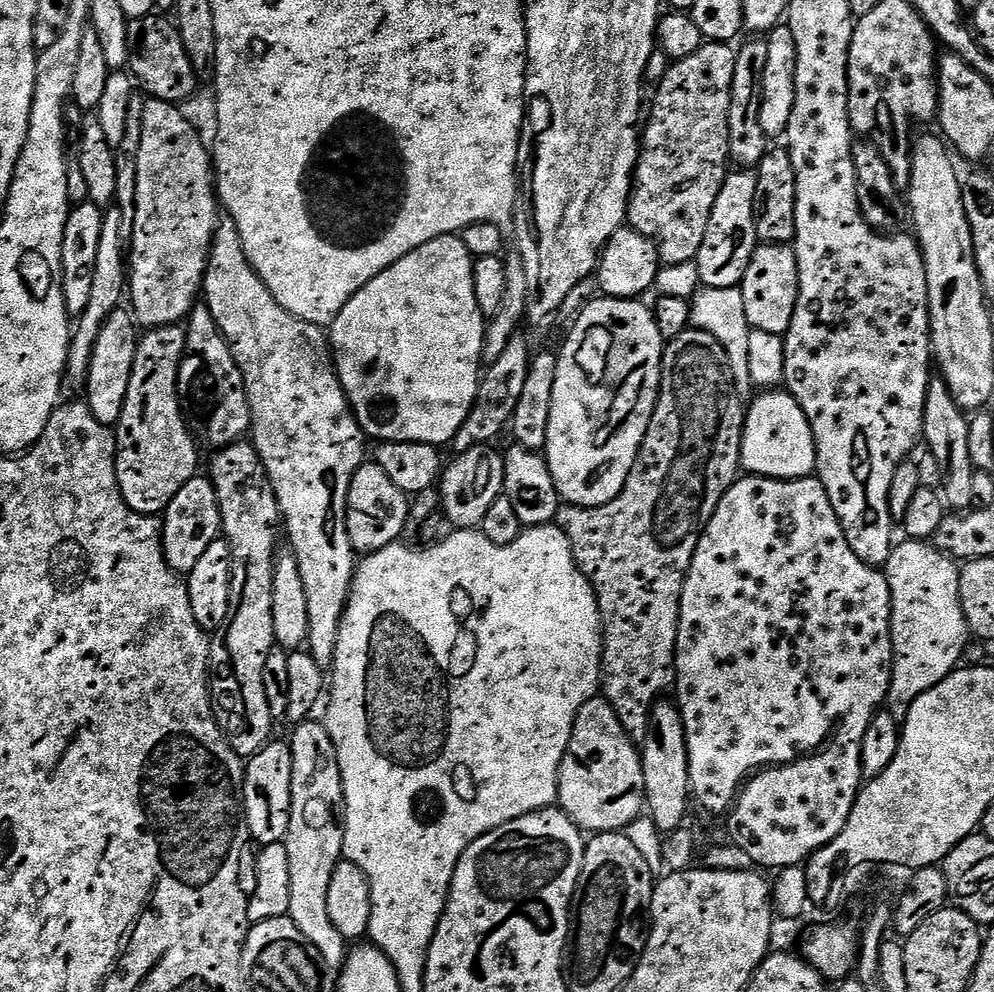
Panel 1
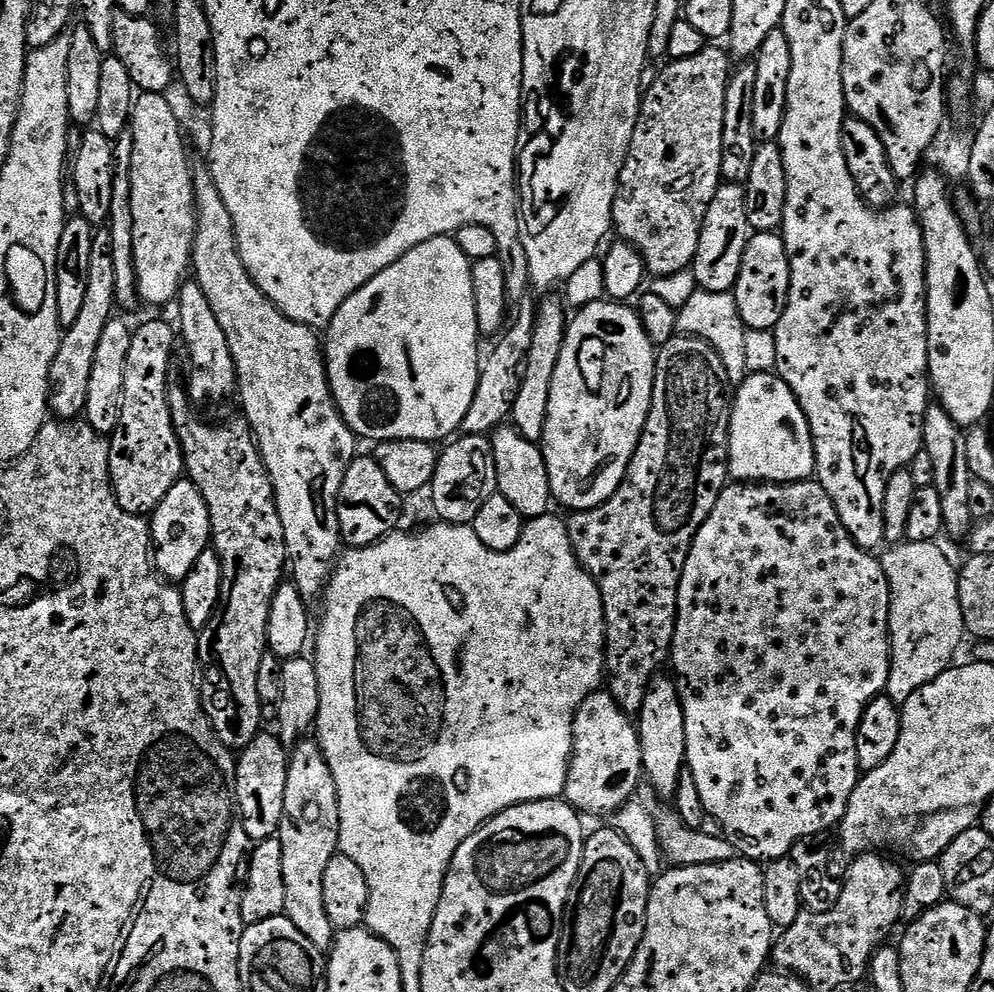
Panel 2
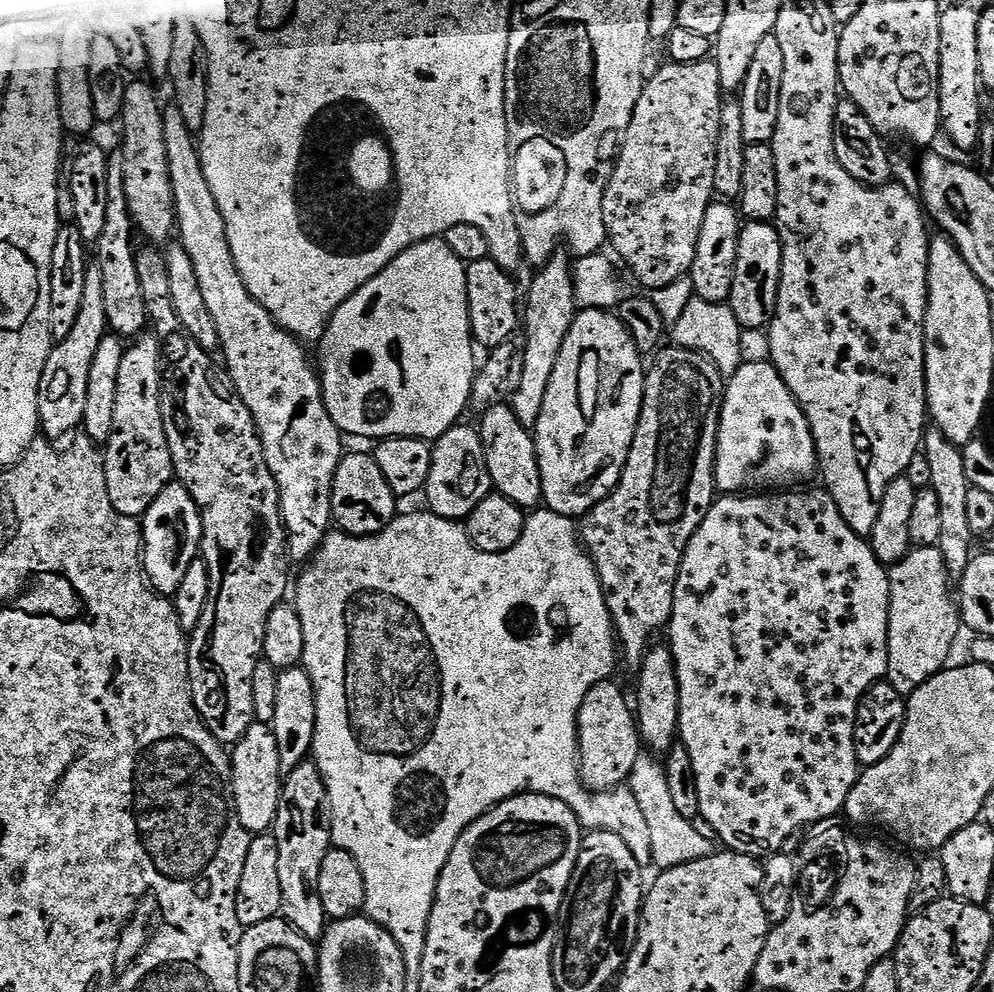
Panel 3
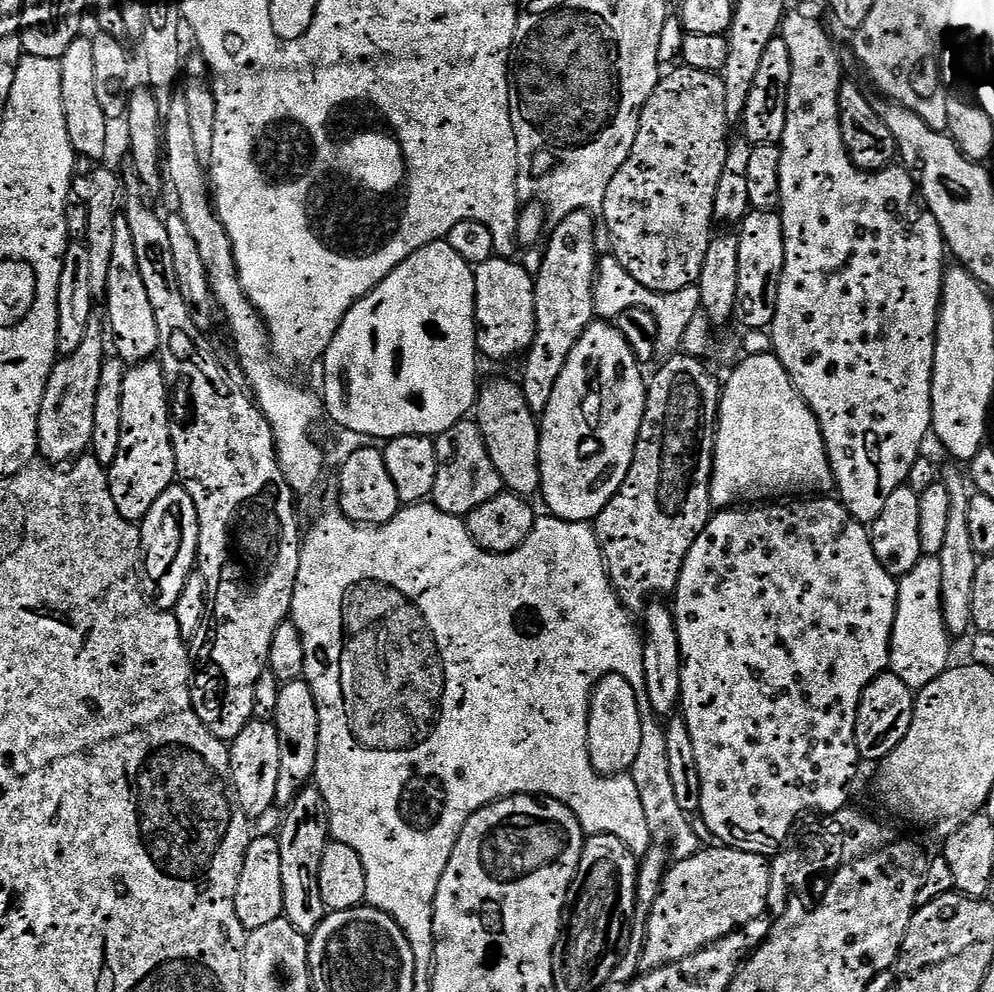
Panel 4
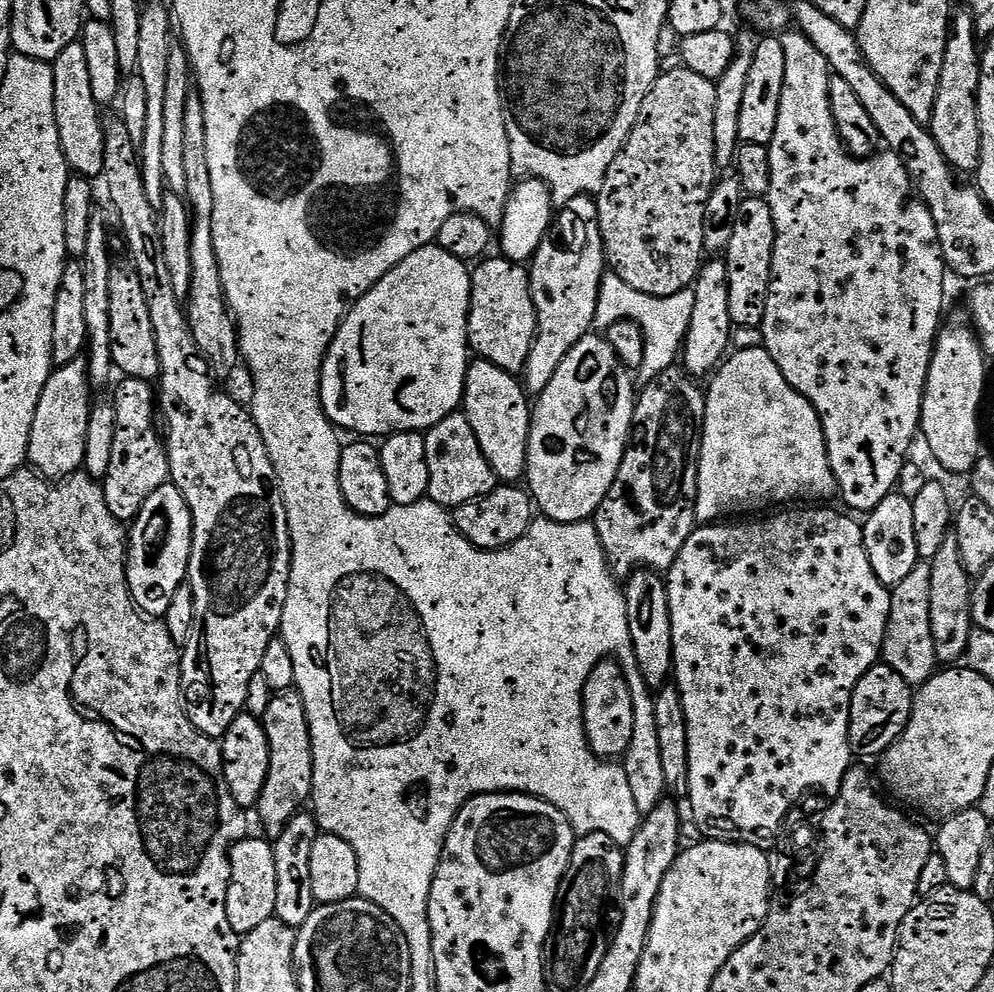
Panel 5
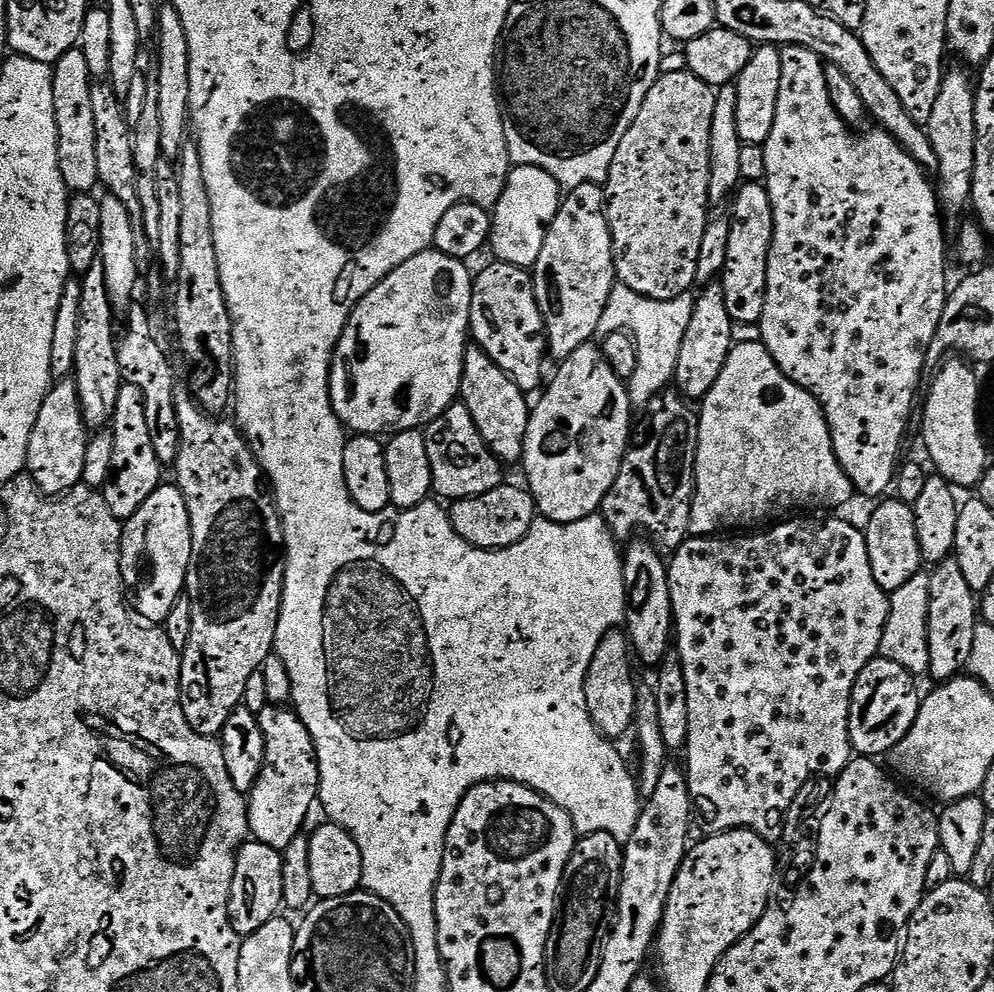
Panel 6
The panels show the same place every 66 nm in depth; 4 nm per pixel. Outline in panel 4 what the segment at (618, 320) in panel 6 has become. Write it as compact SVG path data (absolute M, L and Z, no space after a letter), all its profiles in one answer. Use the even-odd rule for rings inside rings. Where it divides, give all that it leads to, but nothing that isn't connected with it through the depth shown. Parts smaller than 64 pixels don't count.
M605 255L596 265L596 275L592 282L592 310L601 321L612 322L622 310L641 308L654 316L658 324L656 350L660 354L676 354L681 351L683 335L692 319L701 311L700 289L696 284L686 286L677 292L655 292L646 290L642 282L634 282L630 274L626 274L623 266L616 261L615 256Z

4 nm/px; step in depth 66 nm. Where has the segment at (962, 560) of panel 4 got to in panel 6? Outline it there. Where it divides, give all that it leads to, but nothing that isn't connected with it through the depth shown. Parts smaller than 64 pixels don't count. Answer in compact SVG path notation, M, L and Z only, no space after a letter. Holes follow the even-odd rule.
M955 558L935 565L929 575L929 668L927 675L933 681L953 680L967 669L970 650L978 623L978 596L970 590Z

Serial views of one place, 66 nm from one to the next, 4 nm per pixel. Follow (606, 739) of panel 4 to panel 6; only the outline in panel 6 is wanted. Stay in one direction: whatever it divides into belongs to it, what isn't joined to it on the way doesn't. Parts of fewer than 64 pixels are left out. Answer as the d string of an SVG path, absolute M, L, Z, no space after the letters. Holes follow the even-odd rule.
M623 631L608 632L598 642L594 658L590 658L590 670L586 670L586 706L594 726L609 738L629 734L636 719L636 687L638 680L632 677L634 653L630 641Z

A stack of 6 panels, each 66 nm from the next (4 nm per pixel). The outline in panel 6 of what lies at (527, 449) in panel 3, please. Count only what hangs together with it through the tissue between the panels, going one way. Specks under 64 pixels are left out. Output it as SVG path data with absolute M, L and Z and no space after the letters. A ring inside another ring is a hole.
M469 346L464 350L459 399L466 406L466 410L470 410L470 418L474 418L474 426L478 426L478 434L482 434L489 450L500 459L501 465L519 465L524 458L524 439L526 438L526 426L530 415L530 400L524 391L495 364L490 358L490 354L486 354L481 348Z

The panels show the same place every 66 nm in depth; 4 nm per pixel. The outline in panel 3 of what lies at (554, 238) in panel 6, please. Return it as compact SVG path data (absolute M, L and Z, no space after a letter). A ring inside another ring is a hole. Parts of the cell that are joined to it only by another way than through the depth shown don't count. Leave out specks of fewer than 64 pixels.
M557 254L537 272L540 273L533 278L528 292L526 288L526 311L522 316L526 323L526 332L528 328L528 341L522 344L525 358L522 382L510 399L510 406L530 430L535 429L540 420L542 406L546 402L546 390L550 386L558 354L562 354L566 336L570 334L572 324L578 315L578 284L574 279L574 268L570 260L568 264L563 254Z

